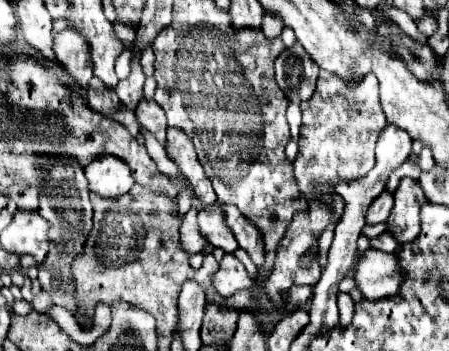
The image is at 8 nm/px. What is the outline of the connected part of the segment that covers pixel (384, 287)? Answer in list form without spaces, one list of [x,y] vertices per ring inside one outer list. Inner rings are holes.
[[[375,248],[359,256],[355,266],[355,286],[365,300],[381,300],[399,292],[399,260]]]

